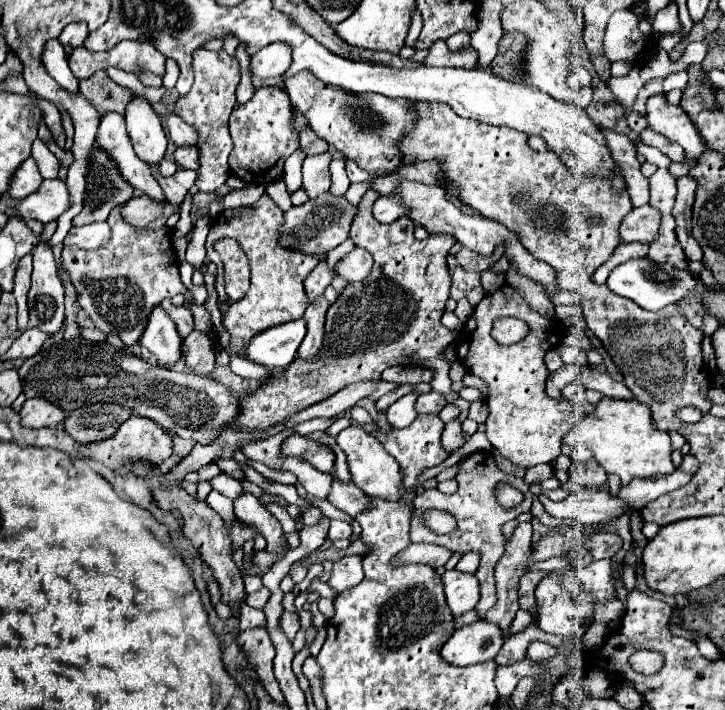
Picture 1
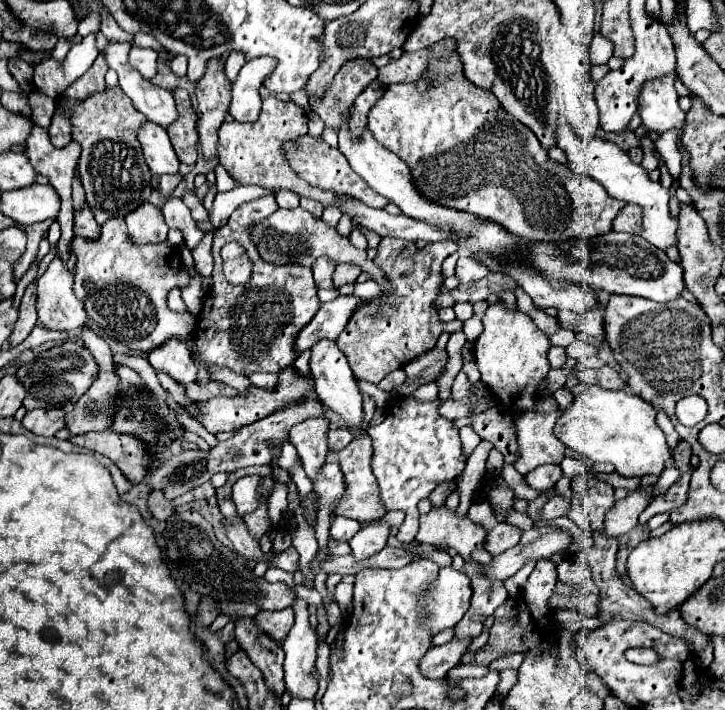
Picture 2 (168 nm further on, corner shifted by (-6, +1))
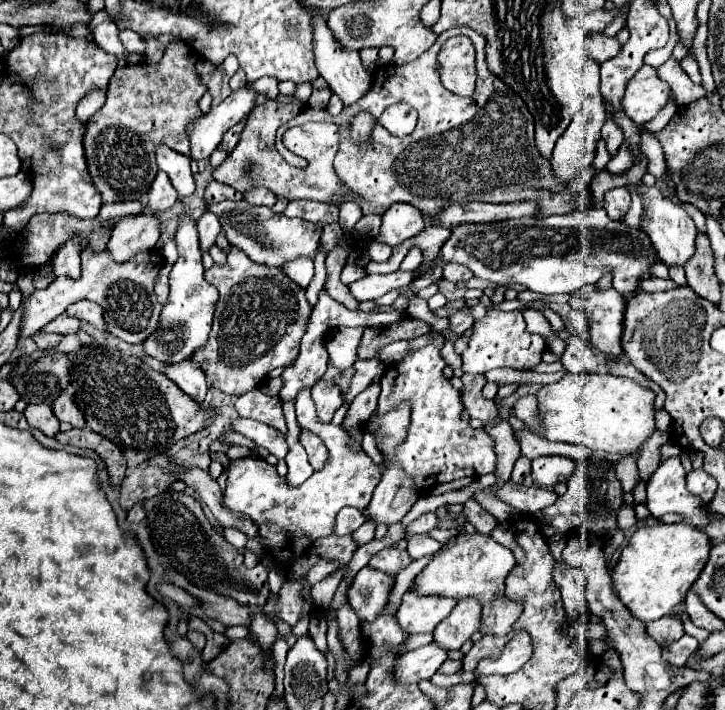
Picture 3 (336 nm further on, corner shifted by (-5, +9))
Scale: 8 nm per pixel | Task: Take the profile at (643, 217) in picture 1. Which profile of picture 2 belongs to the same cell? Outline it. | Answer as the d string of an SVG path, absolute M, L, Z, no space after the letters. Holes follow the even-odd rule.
M625 205L617 217L613 219L613 229L625 231L625 233L639 233L641 231L641 219L639 219L639 207Z

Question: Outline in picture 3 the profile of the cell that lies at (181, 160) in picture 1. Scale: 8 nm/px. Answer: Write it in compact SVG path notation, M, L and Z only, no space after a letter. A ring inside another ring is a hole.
M172 41L166 45L160 63L126 65L116 69L112 75L106 91L106 103L90 117L84 135L88 173L102 195L102 203L138 201L146 195L158 171L154 163L154 147L158 143L190 157L186 127L202 115L198 101L206 93L206 85L200 83L194 63L196 53L186 43Z

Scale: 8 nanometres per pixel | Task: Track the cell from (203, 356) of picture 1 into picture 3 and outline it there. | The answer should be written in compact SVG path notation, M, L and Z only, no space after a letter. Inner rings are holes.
M260 387L256 391L240 395L238 401L236 401L236 411L238 411L240 417L262 421L262 423L286 433L286 423L284 423L280 397L266 395Z

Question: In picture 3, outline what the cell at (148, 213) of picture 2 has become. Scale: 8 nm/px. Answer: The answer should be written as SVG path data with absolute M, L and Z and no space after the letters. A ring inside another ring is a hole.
M138 213L122 217L108 241L108 249L114 261L130 261L138 251L152 249L160 239L160 217L152 213Z

